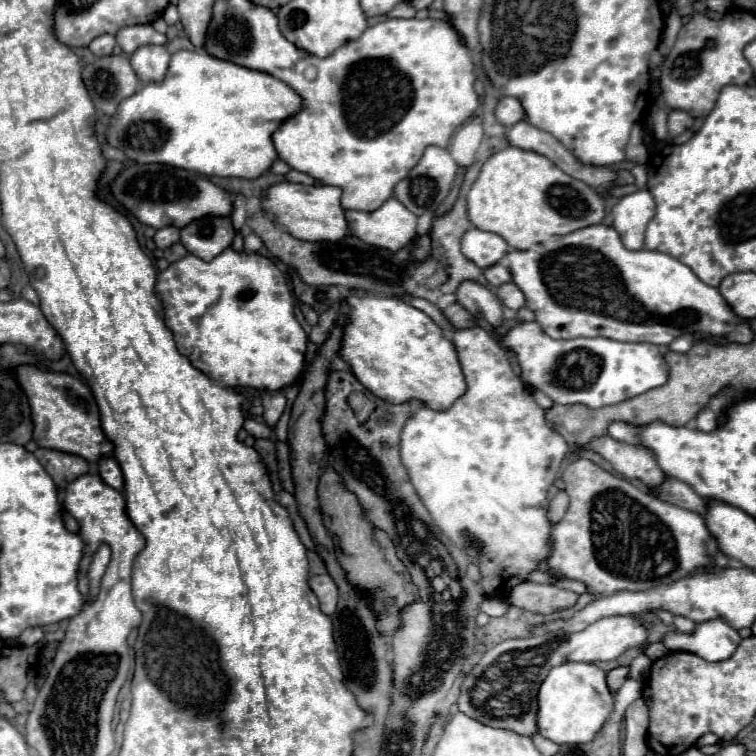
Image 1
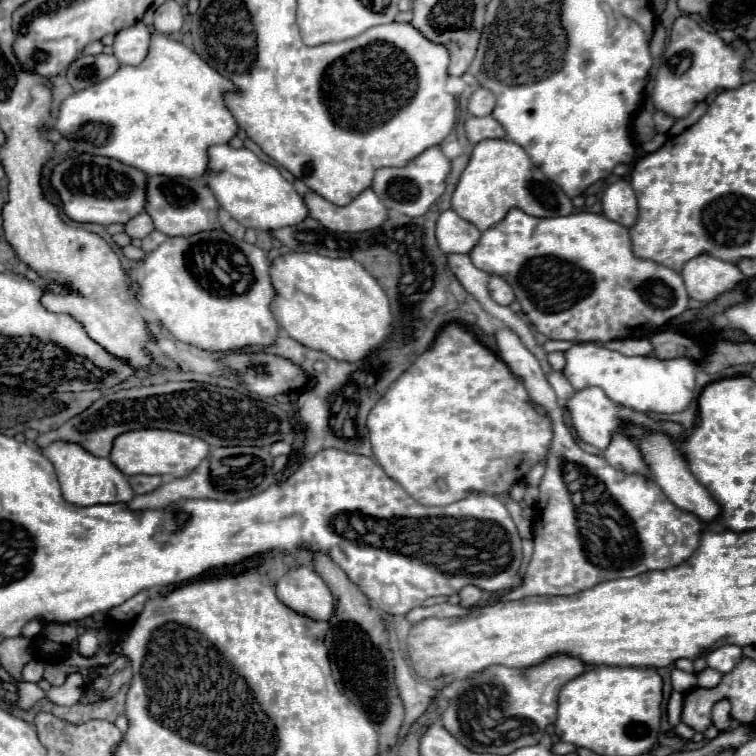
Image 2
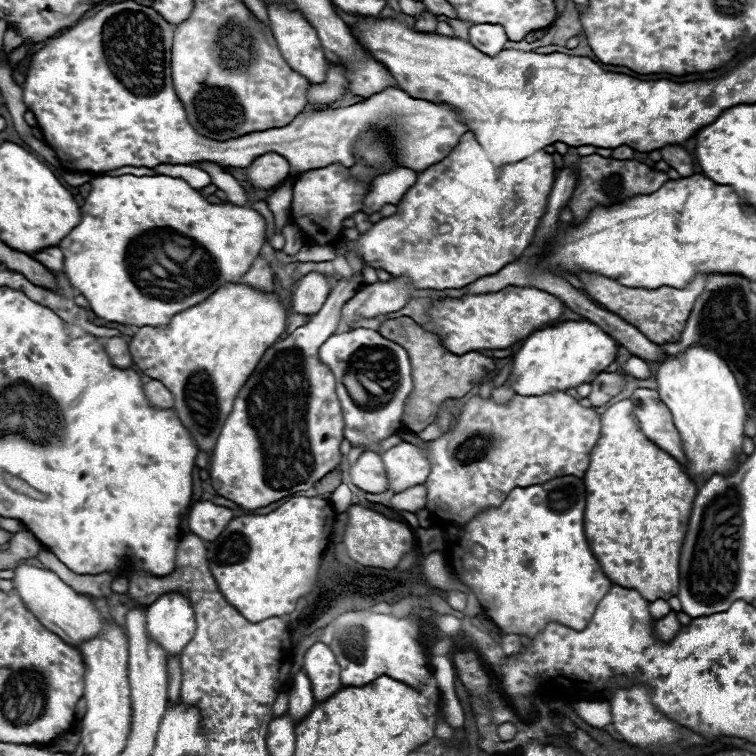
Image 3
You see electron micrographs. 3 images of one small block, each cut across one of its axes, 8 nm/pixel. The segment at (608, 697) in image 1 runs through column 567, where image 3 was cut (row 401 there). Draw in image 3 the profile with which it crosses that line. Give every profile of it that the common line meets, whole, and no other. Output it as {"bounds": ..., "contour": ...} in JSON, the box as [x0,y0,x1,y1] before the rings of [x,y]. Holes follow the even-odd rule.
{"bounds":[654,346,746,480],"contour":[[[690,346],[682,354],[664,356],[654,376],[660,400],[664,400],[664,404],[670,408],[674,424],[684,440],[688,476],[708,480],[708,476],[716,472],[732,472],[732,468],[738,468],[746,408],[736,376],[724,358],[706,346]]]}

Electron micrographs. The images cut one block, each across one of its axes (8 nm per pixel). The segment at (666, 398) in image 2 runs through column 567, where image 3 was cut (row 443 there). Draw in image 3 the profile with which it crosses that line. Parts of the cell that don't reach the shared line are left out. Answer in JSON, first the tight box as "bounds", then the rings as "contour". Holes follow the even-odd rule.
{"bounds":[320,328,414,450],"contour":[[[354,328],[350,332],[342,332],[342,334],[332,334],[322,346],[320,346],[320,360],[324,366],[328,366],[336,378],[336,396],[340,400],[342,412],[344,412],[344,436],[350,440],[350,444],[364,444],[366,450],[374,450],[378,448],[376,444],[388,436],[392,436],[398,428],[400,428],[400,418],[402,418],[402,410],[404,410],[404,402],[410,396],[410,392],[414,390],[414,382],[412,382],[412,372],[410,372],[410,360],[408,360],[408,352],[384,338],[380,332],[370,330],[370,328]],[[344,374],[362,374],[368,380],[376,382],[384,394],[378,396],[378,406],[374,408],[362,408],[358,406],[348,390],[342,384]]]}

